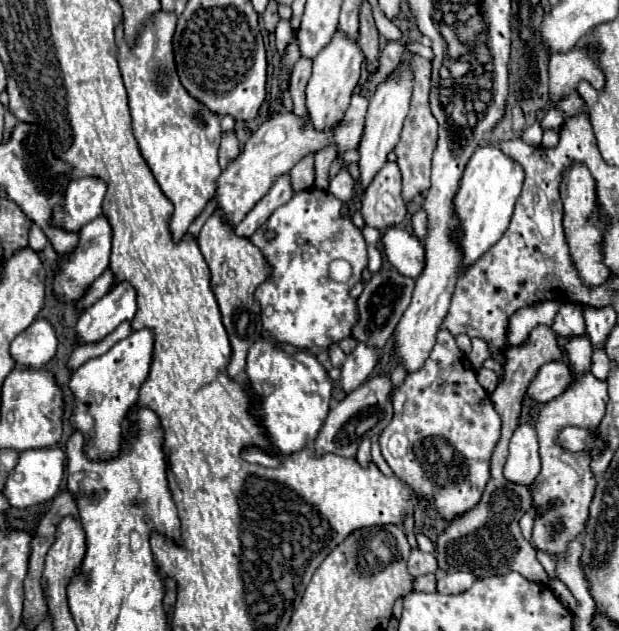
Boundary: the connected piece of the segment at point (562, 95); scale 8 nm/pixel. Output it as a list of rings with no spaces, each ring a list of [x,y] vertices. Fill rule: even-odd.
[[[575,46],[571,52],[555,52],[549,60],[549,96],[551,106],[559,108],[565,118],[589,114],[585,100],[577,92],[579,80],[587,80],[593,88],[603,88],[603,72],[587,56],[587,46]]]

